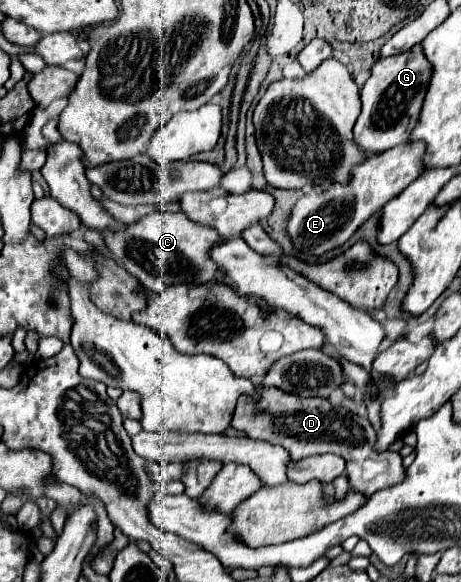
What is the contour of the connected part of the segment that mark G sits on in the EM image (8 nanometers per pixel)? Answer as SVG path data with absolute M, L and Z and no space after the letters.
M421 45L413 49L379 59L373 67L371 77L361 89L361 115L353 127L355 145L367 155L379 155L399 143L405 143L411 129L417 123L427 83L431 77L431 65L421 53Z

